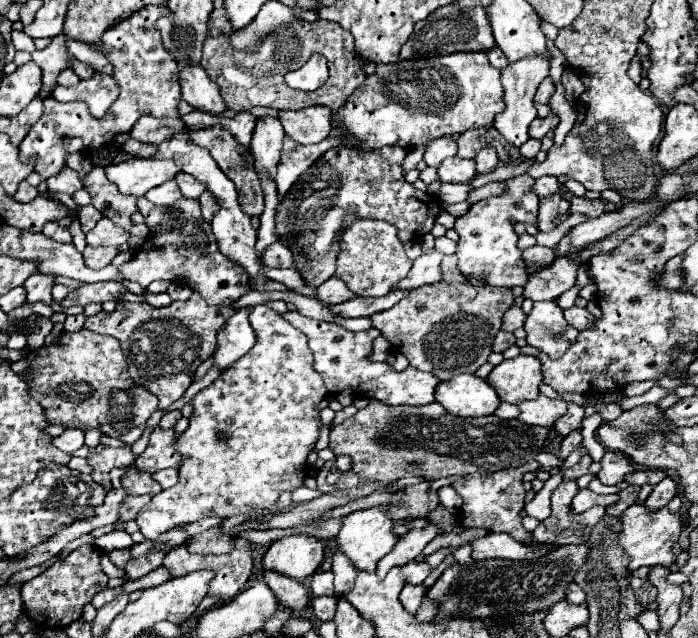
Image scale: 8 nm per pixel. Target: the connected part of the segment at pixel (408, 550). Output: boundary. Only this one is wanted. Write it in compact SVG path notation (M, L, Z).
M428 523L424 529L410 529L408 535L400 537L400 541L396 543L396 547L394 547L388 555L384 555L384 559L380 559L378 569L376 569L378 577L384 579L384 575L386 575L394 565L406 565L406 563L410 563L412 559L416 559L416 557L422 553L422 549L424 549L434 537L438 537L440 533L442 533L440 527L434 525L434 523Z

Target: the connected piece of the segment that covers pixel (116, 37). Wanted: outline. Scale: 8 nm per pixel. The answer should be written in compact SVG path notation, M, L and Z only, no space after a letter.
M148 5L136 11L130 19L116 23L102 35L102 45L108 47L106 59L112 65L112 77L116 79L120 93L102 119L96 119L84 103L58 103L54 97L44 99L44 113L30 133L20 143L20 159L38 157L36 173L44 179L58 175L66 167L66 157L72 153L90 151L96 153L114 141L116 135L130 133L132 125L142 115L152 117L178 117L176 105L180 101L178 65L168 49L162 47L160 33L156 31L156 19L168 15L162 5Z

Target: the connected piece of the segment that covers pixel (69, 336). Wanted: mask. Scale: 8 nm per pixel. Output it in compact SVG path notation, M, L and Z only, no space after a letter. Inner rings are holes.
M88 329L76 333L62 331L50 347L40 349L30 371L34 373L28 383L30 393L46 409L50 423L62 423L82 431L98 427L108 437L134 443L142 437L150 415L158 409L156 395L136 385L134 379L124 379L128 365L118 341Z

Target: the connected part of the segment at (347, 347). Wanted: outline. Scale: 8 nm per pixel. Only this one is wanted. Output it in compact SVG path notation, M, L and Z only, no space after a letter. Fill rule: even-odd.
M286 313L284 319L288 319L308 337L308 347L314 355L314 371L322 375L324 387L330 395L338 395L344 389L352 389L356 397L372 397L378 389L378 399L386 405L426 405L434 401L434 389L438 385L438 379L432 373L418 371L416 367L408 367L398 373L386 361L370 361L372 343L380 335L380 331L368 329L354 333L340 327L338 323L310 319L300 313Z

